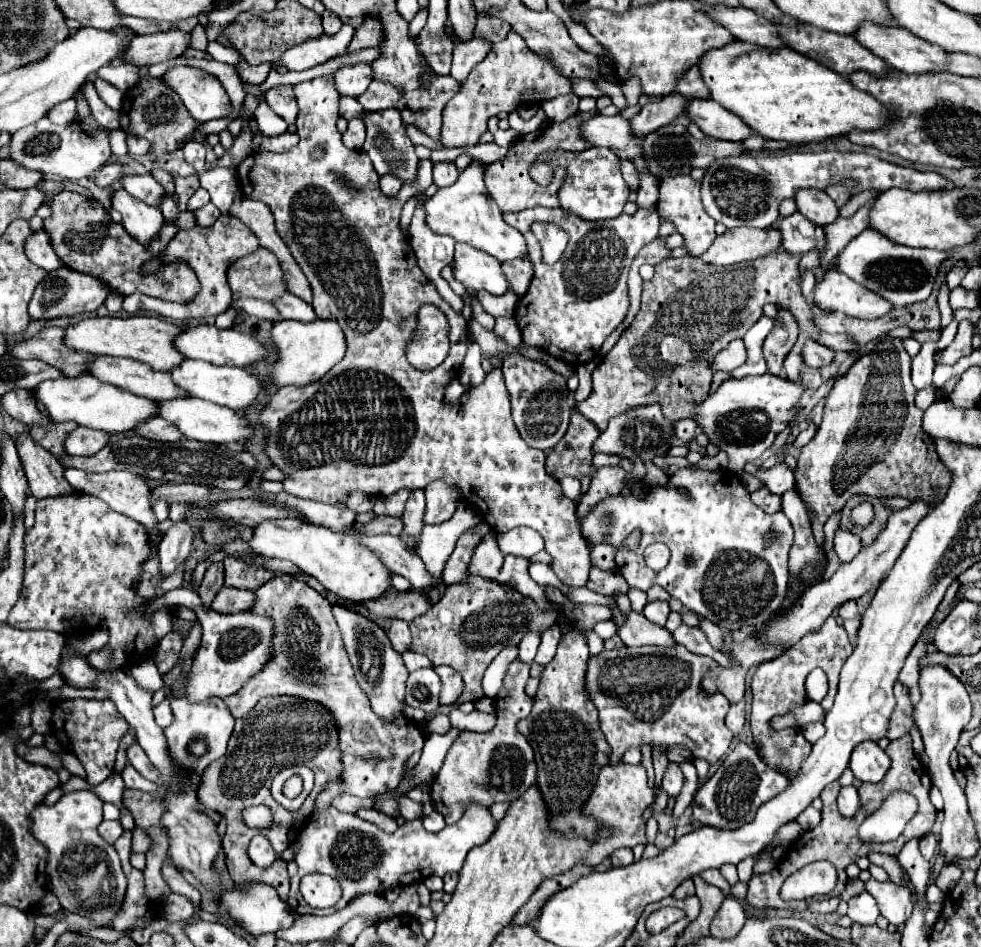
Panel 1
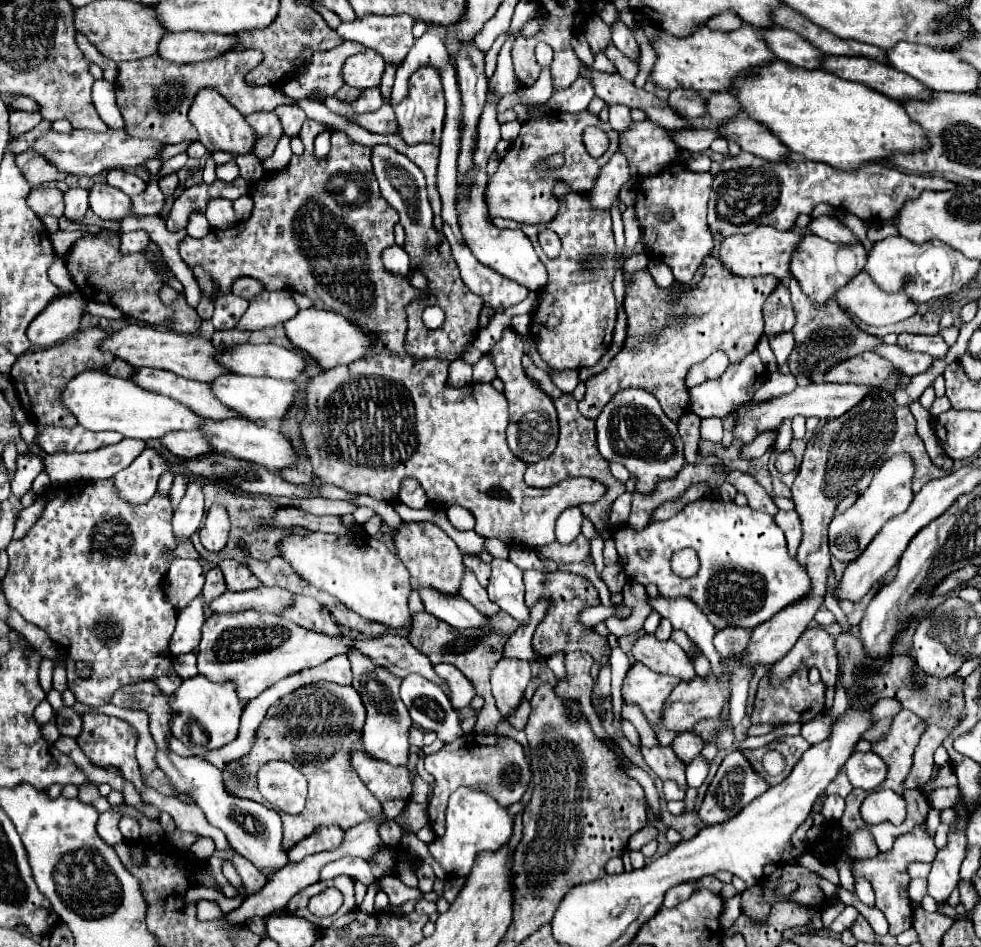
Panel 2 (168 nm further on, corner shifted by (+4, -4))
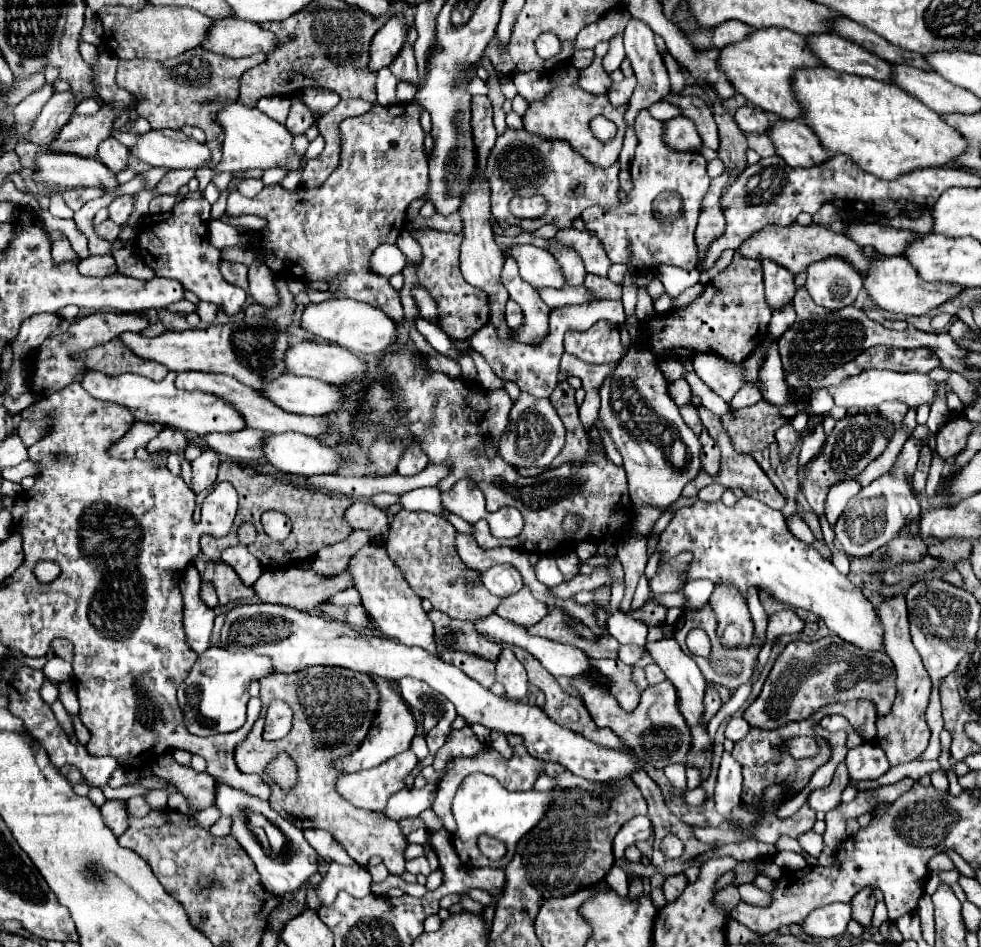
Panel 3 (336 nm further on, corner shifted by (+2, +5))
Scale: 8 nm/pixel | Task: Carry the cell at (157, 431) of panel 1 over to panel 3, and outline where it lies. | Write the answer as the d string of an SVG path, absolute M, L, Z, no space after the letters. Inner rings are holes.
M245 428L245 430L233 432L233 434L221 434L221 432L205 434L205 436L201 436L201 440L203 440L205 448L211 448L225 458L239 458L239 460L255 462L263 456L261 448L263 448L265 436L267 434L261 430Z

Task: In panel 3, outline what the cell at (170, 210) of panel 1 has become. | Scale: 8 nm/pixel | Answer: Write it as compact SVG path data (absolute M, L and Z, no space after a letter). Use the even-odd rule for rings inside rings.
M129 194L129 196L117 196L117 198L107 206L109 218L111 218L115 224L125 226L125 224L127 224L127 218L129 218L129 214L131 214L131 210L133 210L133 206L135 206L135 196L133 196L133 194Z

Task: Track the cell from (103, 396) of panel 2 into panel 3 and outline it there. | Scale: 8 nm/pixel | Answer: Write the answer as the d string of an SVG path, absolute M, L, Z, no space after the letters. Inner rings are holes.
M87 370L81 386L97 400L101 402L113 402L125 406L133 420L137 422L159 422L165 428L175 428L183 432L193 432L193 434L207 434L207 432L235 432L245 428L243 416L223 402L221 398L207 394L207 392L189 392L189 390L177 390L175 388L176 372L169 371L161 382L153 382L149 378L143 378L139 374L121 374L121 376L109 376L101 374L97 370Z

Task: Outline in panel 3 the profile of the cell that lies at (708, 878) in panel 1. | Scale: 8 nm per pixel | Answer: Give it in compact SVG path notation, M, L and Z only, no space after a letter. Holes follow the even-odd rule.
M745 884L745 886L739 886L739 894L745 902L749 904L755 904L755 906L767 906L769 904L769 894L755 888L753 884Z

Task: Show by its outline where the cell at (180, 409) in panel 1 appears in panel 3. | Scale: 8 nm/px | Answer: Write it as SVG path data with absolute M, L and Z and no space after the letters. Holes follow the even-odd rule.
M297 432L269 434L263 456L277 470L299 476L331 474L341 466L341 456L333 448Z

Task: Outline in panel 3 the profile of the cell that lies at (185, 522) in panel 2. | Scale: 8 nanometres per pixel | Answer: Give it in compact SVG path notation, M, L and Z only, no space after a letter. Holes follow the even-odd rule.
M203 450L203 454L191 462L193 464L193 476L191 476L193 494L201 494L203 490L213 488L219 462L221 462L219 454L215 454L213 450Z

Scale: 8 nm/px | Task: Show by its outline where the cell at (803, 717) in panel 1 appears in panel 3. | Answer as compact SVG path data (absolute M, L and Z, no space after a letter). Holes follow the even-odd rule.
M731 718L729 724L727 724L727 730L725 730L725 736L733 742L741 740L745 734L749 732L749 724L745 722L745 718Z

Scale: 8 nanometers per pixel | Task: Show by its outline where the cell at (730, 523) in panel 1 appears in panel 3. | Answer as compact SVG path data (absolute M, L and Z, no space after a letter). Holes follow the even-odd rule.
M741 498L733 506L725 506L721 500L717 502L701 502L697 500L693 506L681 508L669 522L669 526L663 530L661 540L655 546L655 552L659 556L659 564L669 562L677 554L689 550L693 554L693 562L685 568L685 578L695 580L695 578L709 578L713 584L717 582L733 582L737 590L741 590L743 596L747 596L747 590L751 586L765 590L773 600L791 606L791 608L803 608L811 610L817 616L825 620L829 630L833 630L839 638L845 642L857 644L863 650L883 650L883 630L877 618L875 608L871 602L849 582L847 576L843 576L827 558L823 558L813 544L797 540L787 524L785 516L757 498Z

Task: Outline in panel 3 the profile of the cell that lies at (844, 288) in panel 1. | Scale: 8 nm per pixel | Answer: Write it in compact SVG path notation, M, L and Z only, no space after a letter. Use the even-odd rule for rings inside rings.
M875 254L875 258L869 264L867 274L863 276L863 286L869 294L869 298L881 310L887 310L893 314L907 314L907 316L927 314L929 310L955 298L963 290L963 286L955 286L955 284L925 282L917 276L915 268L903 256L885 256L885 254Z

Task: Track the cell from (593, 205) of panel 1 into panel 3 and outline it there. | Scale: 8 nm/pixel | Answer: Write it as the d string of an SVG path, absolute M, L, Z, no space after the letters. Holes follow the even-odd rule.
M631 18L625 32L623 32L623 42L625 42L627 58L629 58L631 66L633 66L635 76L637 76L637 86L635 86L635 92L633 92L631 100L629 100L629 110L625 114L625 124L633 126L633 120L637 116L637 112L641 108L649 108L655 102L655 98L663 98L665 94L669 94L671 86L669 86L669 74L667 74L667 68L663 64L663 58L661 58L655 42L653 42L653 30L645 22Z

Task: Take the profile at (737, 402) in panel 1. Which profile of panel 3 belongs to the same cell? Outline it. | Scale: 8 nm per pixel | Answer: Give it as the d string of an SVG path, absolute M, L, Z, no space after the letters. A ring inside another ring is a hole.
M865 370L857 376L849 376L845 378L841 384L837 386L827 386L825 388L831 398L835 400L837 406L843 408L867 408L867 406L879 406L885 400L901 400L907 406L921 406L927 402L933 402L935 390L937 390L937 382L929 380L927 374L901 374L901 372L893 372L893 370Z

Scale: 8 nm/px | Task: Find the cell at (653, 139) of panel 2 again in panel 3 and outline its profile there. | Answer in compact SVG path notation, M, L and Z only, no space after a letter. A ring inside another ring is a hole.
M675 116L663 122L663 140L671 150L677 152L699 152L703 144L695 124L683 116Z

